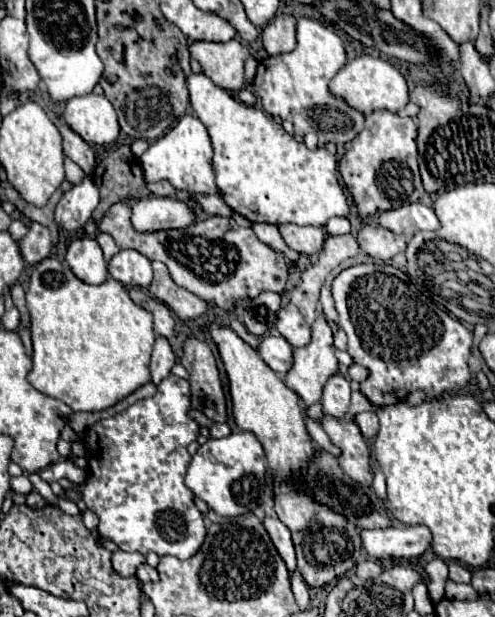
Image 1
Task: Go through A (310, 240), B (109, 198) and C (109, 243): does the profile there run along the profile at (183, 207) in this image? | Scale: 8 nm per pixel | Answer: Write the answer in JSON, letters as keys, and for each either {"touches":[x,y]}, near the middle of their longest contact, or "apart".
{"A":"apart","B":{"touches":[141,198]},"C":"apart"}

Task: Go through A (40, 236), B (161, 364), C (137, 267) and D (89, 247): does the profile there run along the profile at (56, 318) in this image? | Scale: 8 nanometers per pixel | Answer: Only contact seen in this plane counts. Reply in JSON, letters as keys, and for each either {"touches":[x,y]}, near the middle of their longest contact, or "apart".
{"A":{"touches":[40,261]},"B":{"touches":[149,359]},"C":{"touches":[118,281]},"D":{"touches":[83,280]}}

